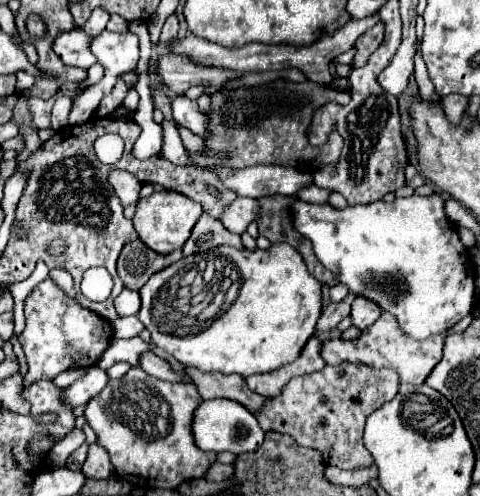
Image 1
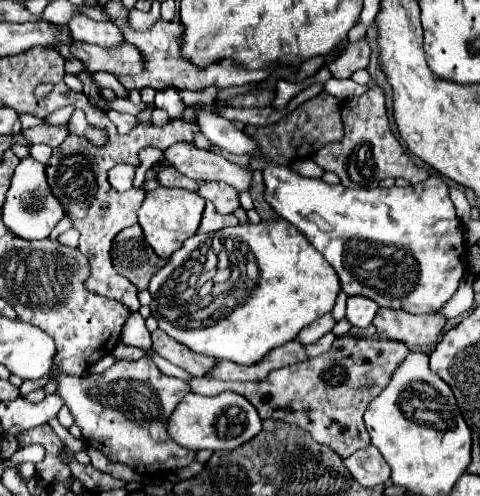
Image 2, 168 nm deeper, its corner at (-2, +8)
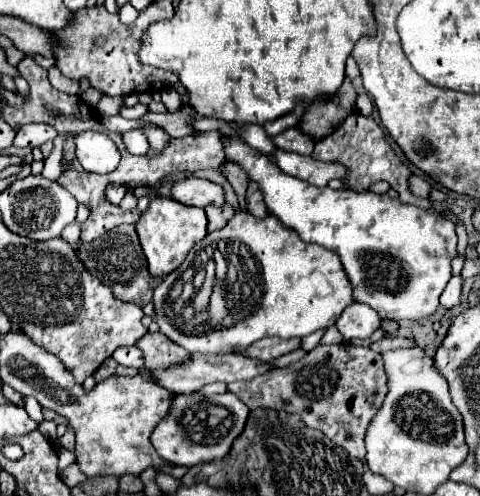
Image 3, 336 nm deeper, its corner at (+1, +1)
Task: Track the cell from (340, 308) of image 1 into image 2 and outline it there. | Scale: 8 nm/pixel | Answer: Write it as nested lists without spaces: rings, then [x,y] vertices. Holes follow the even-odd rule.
[[[328,312],[328,314],[324,314],[324,316],[320,316],[320,320],[314,320],[310,326],[306,326],[306,328],[296,336],[296,340],[302,342],[302,344],[312,344],[312,342],[320,340],[320,336],[332,332],[334,324],[336,324],[336,322],[334,322],[334,318],[332,318],[332,312]]]

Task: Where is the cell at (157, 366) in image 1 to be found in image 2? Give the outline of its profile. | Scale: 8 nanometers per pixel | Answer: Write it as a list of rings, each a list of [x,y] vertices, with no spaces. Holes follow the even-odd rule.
[[[342,336],[336,338],[330,352],[298,362],[268,374],[262,382],[224,382],[208,376],[190,376],[190,390],[204,396],[216,396],[220,392],[236,392],[244,396],[260,414],[262,420],[274,418],[288,424],[296,424],[310,432],[318,444],[330,446],[340,458],[352,456],[356,450],[370,446],[370,436],[364,428],[364,412],[370,402],[388,386],[394,370],[408,356],[408,348],[400,342],[370,338]]]

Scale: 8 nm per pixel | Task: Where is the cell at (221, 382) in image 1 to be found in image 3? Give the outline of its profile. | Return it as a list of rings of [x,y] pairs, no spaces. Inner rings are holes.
[[[145,333],[135,343],[143,351],[145,369],[157,369],[157,367],[171,367],[177,363],[183,363],[189,359],[189,353],[183,347],[177,347],[169,337],[157,333]]]

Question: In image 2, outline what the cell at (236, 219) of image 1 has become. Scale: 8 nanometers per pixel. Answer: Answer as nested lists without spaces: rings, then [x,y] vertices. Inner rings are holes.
[[[204,182],[198,190],[204,200],[210,200],[220,214],[232,214],[240,208],[238,192],[224,182]]]

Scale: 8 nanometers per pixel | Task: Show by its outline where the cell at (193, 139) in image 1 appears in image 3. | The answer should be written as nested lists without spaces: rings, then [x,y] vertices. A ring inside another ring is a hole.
[[[249,183],[249,189],[247,189],[247,211],[253,213],[255,217],[265,217],[267,211],[265,211],[265,203],[263,203],[263,195],[257,187],[257,183]]]

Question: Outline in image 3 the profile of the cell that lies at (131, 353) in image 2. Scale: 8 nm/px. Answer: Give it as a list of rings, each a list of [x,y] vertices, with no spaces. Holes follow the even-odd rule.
[[[107,359],[97,371],[95,371],[95,381],[97,383],[101,383],[101,381],[105,381],[105,377],[111,377],[111,375],[123,375],[123,377],[133,377],[133,375],[137,375],[139,371],[137,369],[131,369],[131,367],[123,367],[123,365],[119,365],[119,363],[115,363],[113,359]]]

